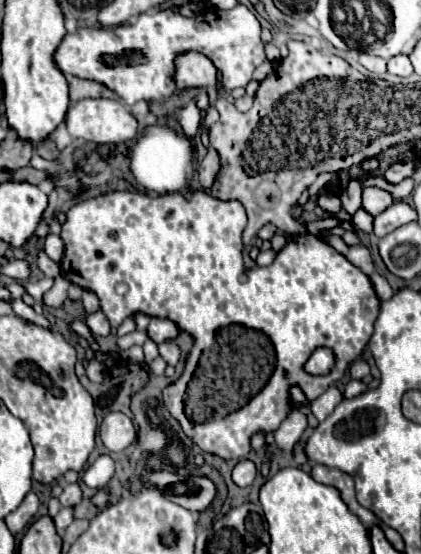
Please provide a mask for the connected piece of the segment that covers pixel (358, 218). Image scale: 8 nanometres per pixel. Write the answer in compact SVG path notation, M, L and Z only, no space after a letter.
M359 208L353 216L351 216L351 222L353 226L357 228L357 230L361 230L361 232L373 232L373 216L367 212L367 210L363 210L363 208Z

